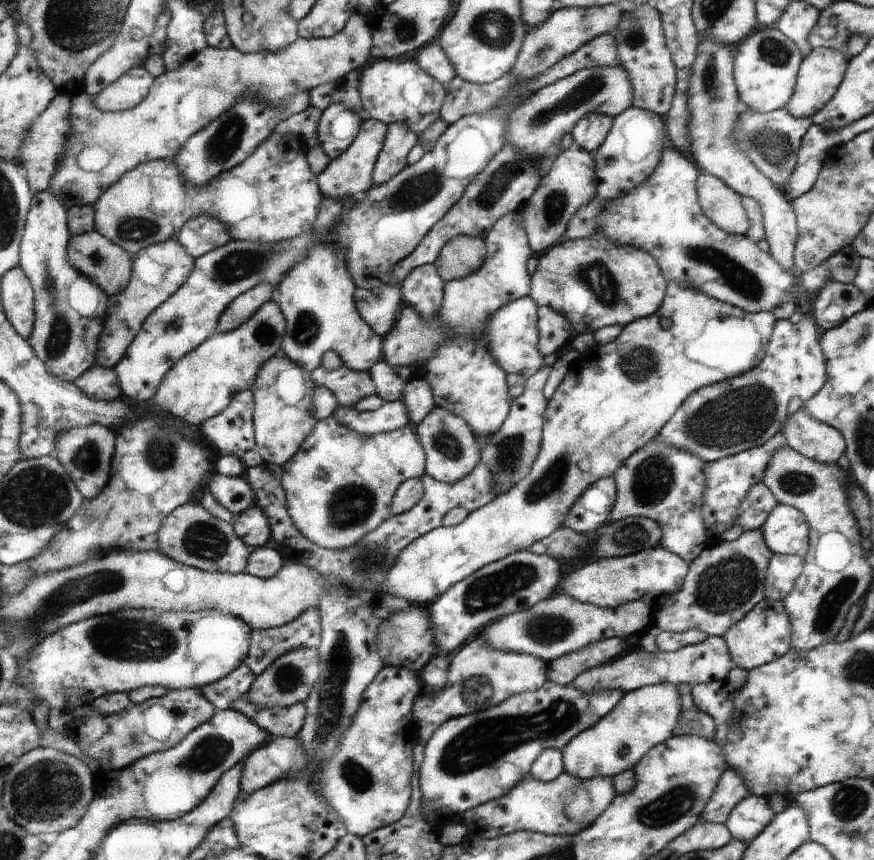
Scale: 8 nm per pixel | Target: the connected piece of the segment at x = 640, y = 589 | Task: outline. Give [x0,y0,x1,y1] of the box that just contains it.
[558,547,689,609]

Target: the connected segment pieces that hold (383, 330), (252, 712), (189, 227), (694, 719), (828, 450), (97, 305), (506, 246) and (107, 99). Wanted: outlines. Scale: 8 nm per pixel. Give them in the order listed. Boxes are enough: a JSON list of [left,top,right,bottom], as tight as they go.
[[355,283,403,338],[231,696,308,738],[173,213,232,260],[677,683,716,740],[782,409,845,465],[20,189,108,382],[422,207,532,450],[94,66,154,111]]

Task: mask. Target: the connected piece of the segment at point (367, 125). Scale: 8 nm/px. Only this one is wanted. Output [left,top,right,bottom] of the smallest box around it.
[317,117,388,201]

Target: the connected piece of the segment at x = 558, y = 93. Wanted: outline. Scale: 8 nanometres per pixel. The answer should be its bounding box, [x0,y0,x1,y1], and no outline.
[505,65,634,176]

